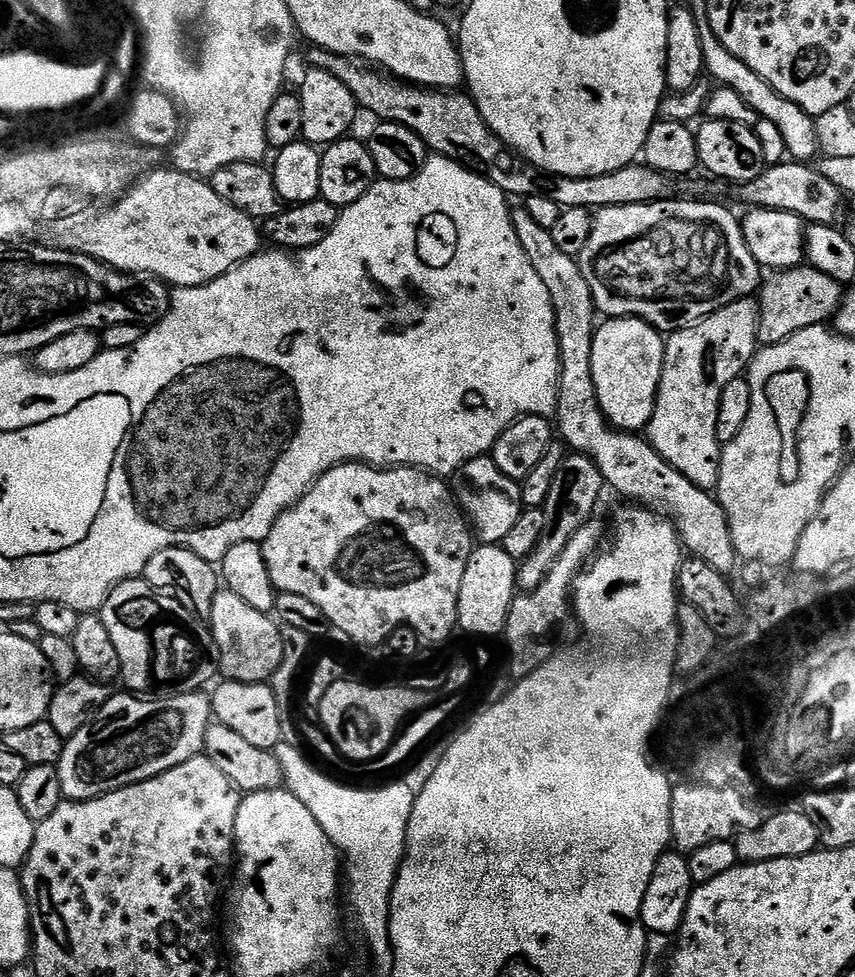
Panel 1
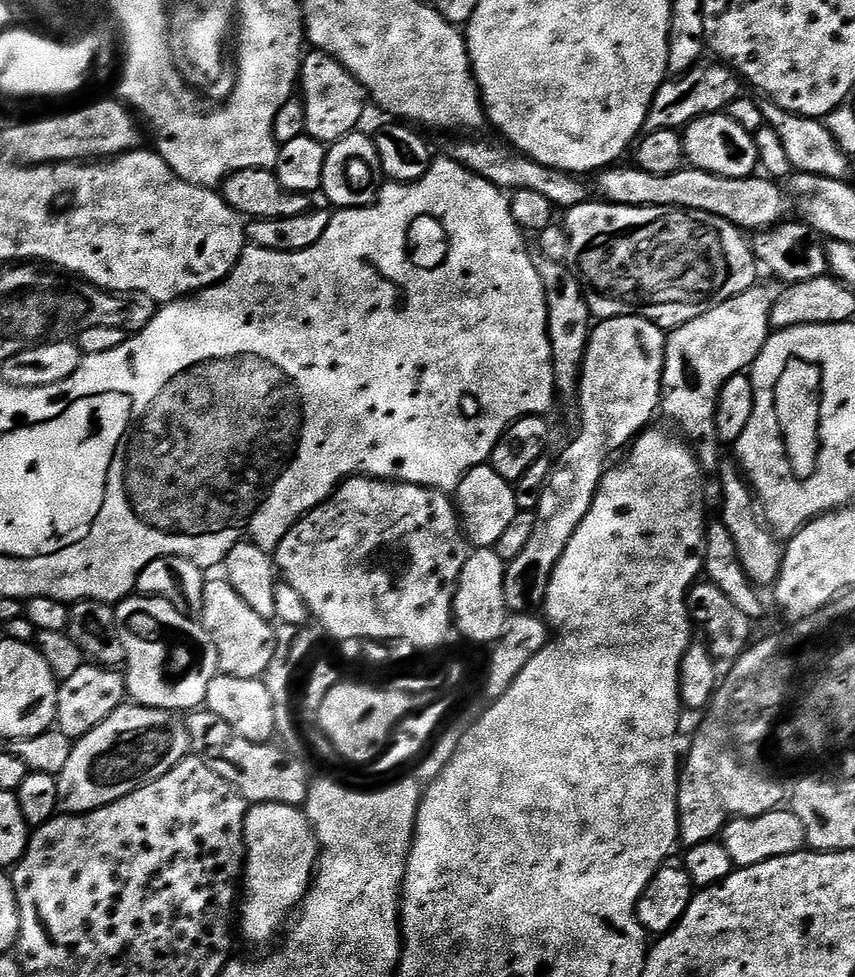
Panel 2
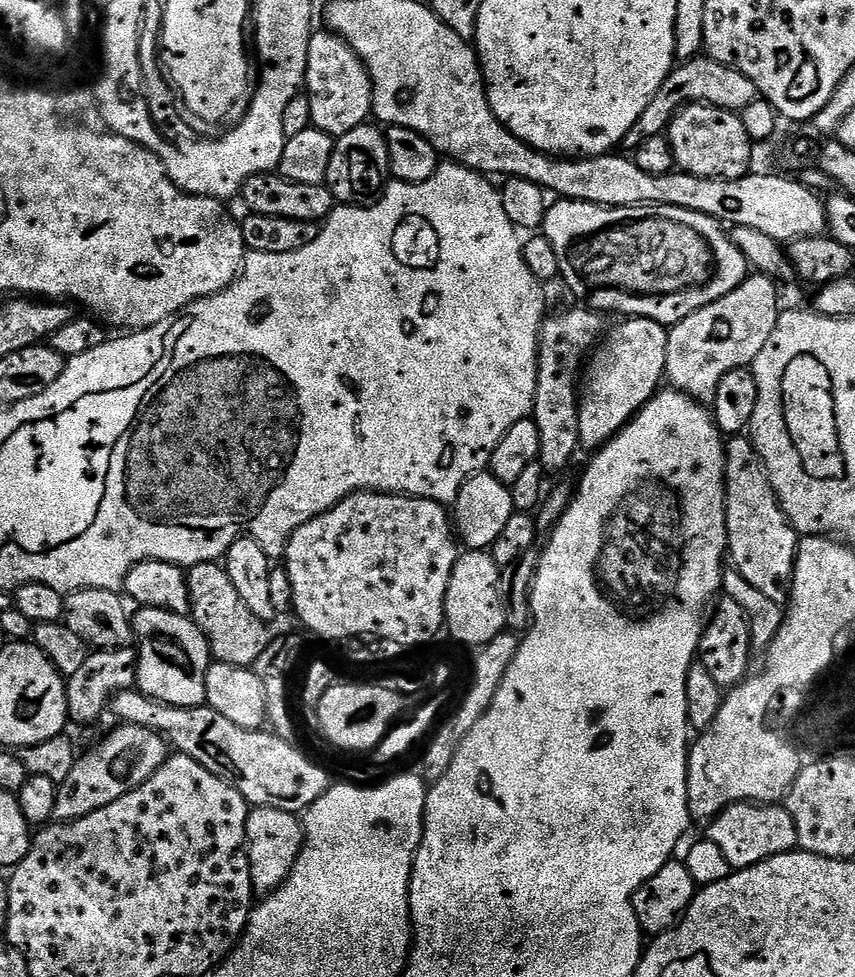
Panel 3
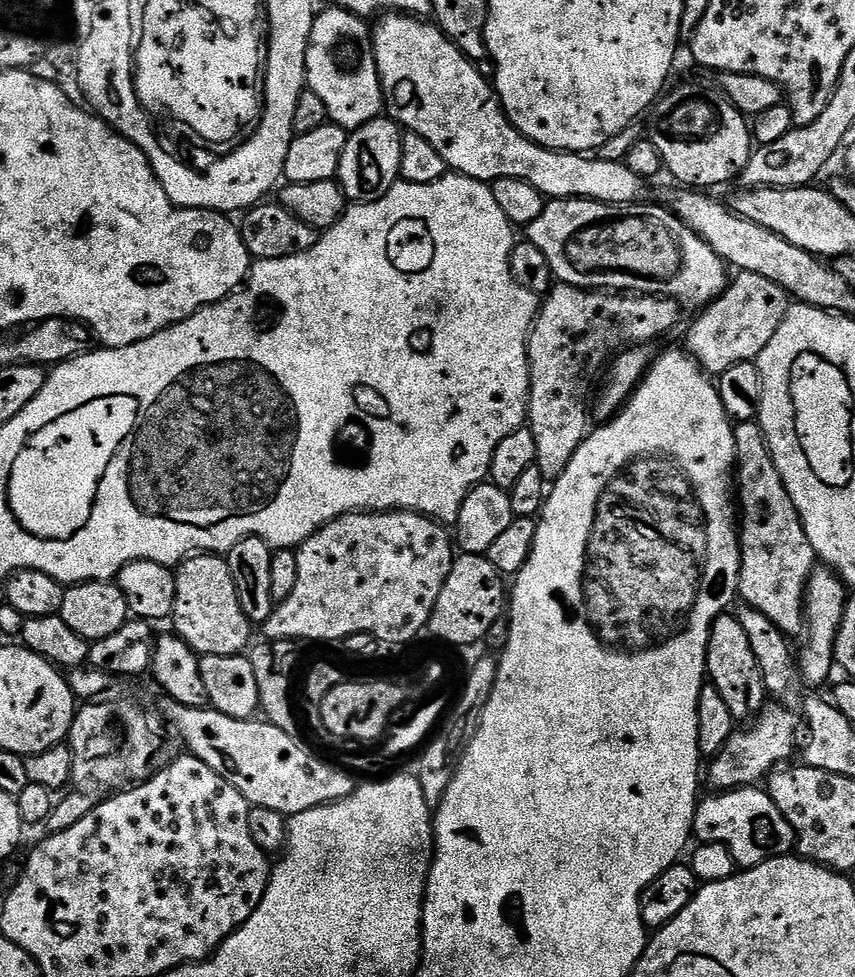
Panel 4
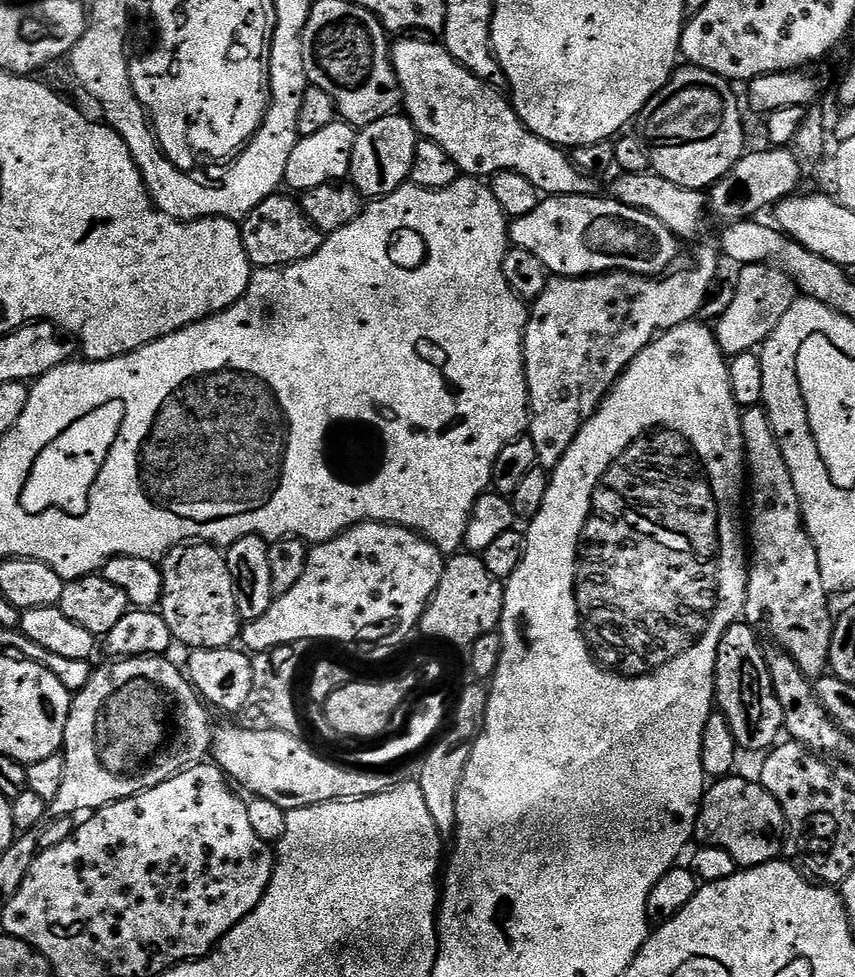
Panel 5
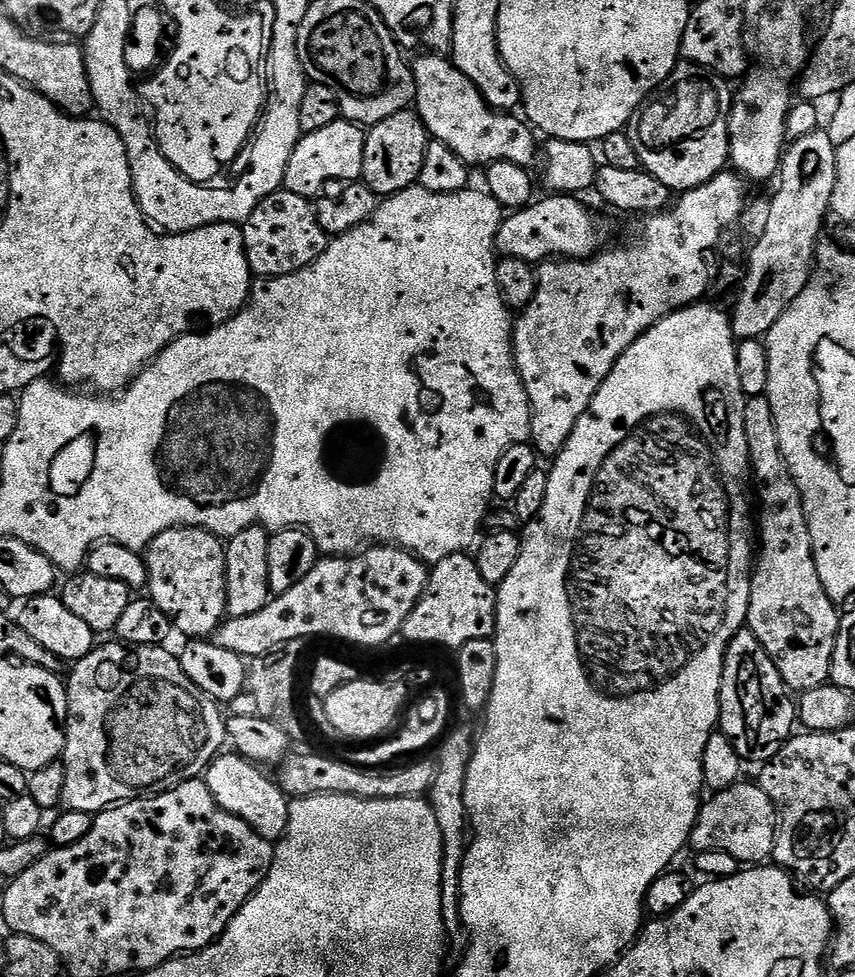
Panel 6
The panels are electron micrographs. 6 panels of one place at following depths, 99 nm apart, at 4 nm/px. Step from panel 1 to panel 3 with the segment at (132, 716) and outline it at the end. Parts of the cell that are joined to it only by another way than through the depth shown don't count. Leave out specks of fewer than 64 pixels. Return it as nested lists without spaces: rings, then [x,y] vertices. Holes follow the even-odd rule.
[[[121,723],[97,746],[77,759],[74,770],[58,786],[58,802],[54,802],[52,820],[71,822],[83,816],[94,814],[94,810],[102,810],[110,806],[126,793],[141,788],[155,772],[164,765],[170,755],[170,744],[161,733],[140,725]]]

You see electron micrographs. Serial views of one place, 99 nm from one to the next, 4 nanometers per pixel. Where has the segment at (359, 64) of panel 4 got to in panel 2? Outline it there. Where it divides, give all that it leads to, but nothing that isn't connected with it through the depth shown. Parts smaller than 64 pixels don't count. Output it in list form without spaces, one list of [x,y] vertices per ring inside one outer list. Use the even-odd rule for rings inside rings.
[[[312,50],[303,57],[300,66],[299,91],[302,93],[304,109],[306,110],[307,135],[313,136],[325,146],[331,146],[343,136],[349,136],[359,126],[362,110],[366,106],[366,93],[364,87],[356,81],[345,64],[329,56],[326,52]]]

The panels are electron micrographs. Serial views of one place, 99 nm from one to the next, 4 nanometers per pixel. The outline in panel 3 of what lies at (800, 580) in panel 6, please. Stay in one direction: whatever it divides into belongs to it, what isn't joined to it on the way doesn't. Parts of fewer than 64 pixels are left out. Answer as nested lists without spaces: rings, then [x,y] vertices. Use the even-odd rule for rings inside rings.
[[[744,434],[731,437],[724,445],[724,509],[731,567],[759,594],[783,605],[790,595],[798,533],[768,481],[756,447]]]

